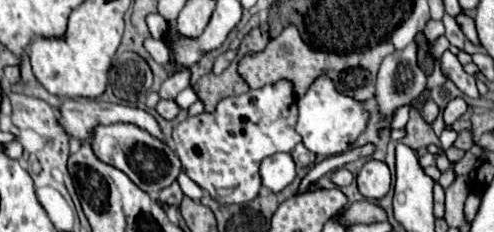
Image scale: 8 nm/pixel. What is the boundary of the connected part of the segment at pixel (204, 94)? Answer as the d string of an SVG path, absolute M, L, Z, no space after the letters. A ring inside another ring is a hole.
M236 60L220 74L206 74L200 78L200 82L194 86L198 98L204 102L206 112L214 112L214 108L218 106L220 100L230 98L230 96L238 96L248 92L248 84L238 76L236 72Z

